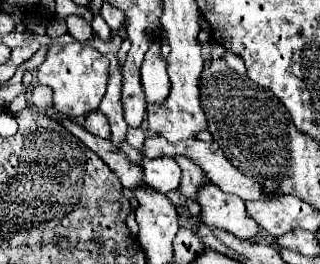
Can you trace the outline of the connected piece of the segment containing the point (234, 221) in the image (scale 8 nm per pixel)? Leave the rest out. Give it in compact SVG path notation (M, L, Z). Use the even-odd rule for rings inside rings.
M203 181L203 185L197 191L197 203L201 205L199 219L207 227L233 233L241 241L257 241L261 229L251 217L247 217L245 203L241 197L223 193L215 183Z

